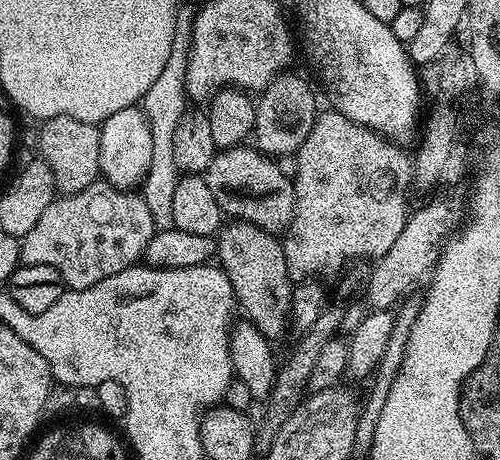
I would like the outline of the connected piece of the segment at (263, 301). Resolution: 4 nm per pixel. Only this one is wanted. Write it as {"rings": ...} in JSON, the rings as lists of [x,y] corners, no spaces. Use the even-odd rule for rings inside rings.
{"rings":[[[233,219],[219,229],[216,240],[219,267],[230,278],[235,303],[257,330],[269,338],[280,335],[292,311],[294,281],[286,270],[283,243],[273,233],[246,220]]]}

